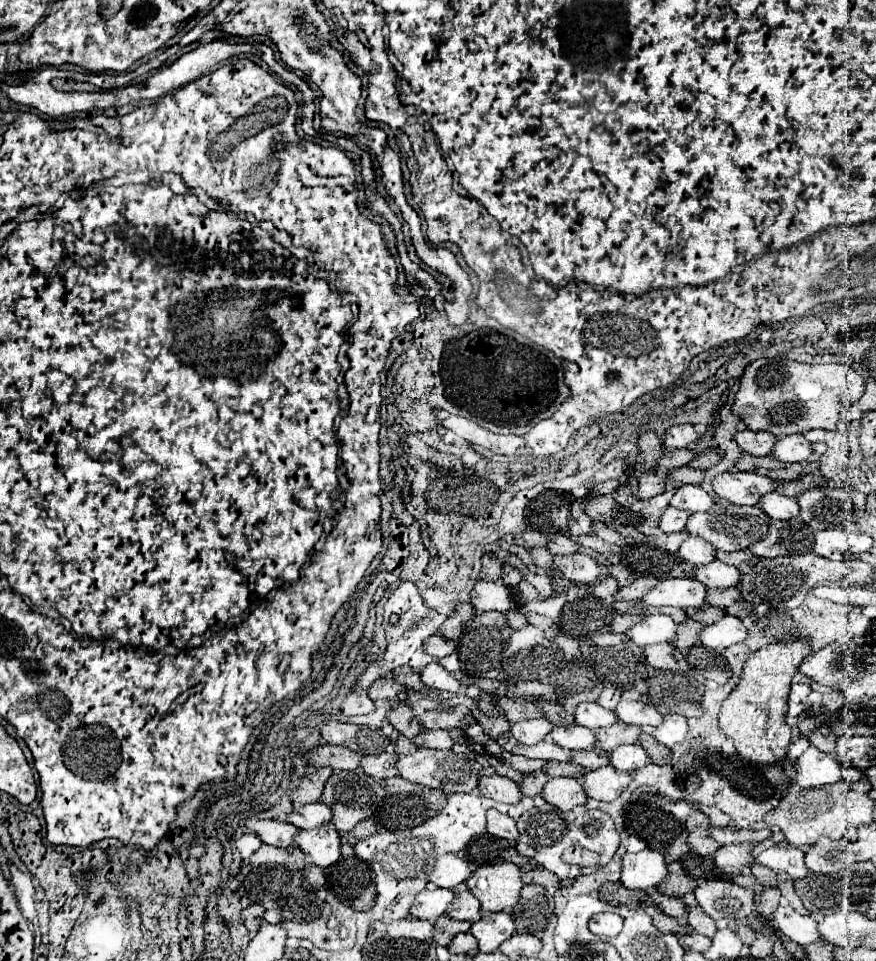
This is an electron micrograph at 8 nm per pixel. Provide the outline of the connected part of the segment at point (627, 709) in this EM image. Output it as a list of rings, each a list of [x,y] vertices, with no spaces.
[[[620,701],[616,705],[614,713],[616,713],[616,721],[634,723],[640,727],[644,727],[644,725],[656,727],[662,721],[662,715],[654,707],[640,707],[638,701]]]

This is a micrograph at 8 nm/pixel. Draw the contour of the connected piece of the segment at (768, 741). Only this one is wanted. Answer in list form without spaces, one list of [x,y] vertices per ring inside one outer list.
[[[800,637],[786,643],[766,645],[746,659],[738,685],[724,699],[720,709],[720,729],[734,741],[734,747],[744,761],[770,765],[786,757],[792,737],[792,729],[786,723],[788,691],[798,665],[810,651],[810,639]]]

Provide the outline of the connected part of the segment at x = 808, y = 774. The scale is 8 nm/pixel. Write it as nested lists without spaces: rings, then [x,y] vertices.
[[[808,747],[794,763],[796,777],[792,785],[798,787],[822,787],[828,783],[836,783],[844,777],[842,765],[834,755],[822,753],[816,747]]]

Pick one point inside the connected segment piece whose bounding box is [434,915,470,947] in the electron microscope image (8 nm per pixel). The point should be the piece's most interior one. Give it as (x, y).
(445, 928)

